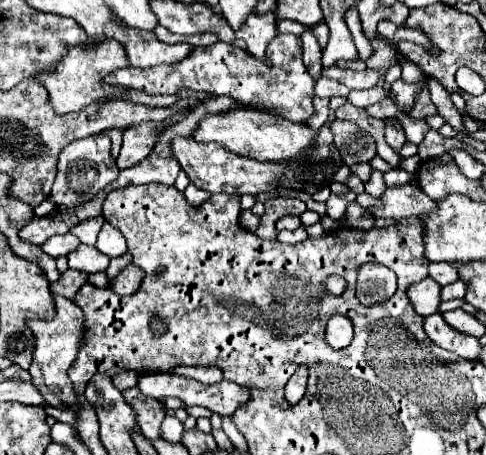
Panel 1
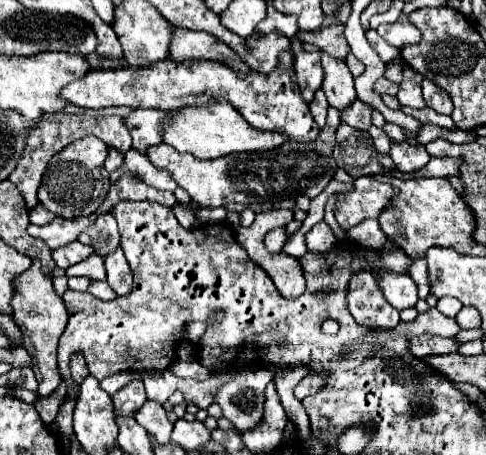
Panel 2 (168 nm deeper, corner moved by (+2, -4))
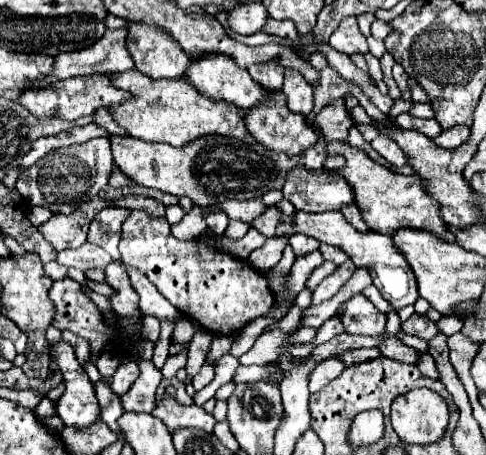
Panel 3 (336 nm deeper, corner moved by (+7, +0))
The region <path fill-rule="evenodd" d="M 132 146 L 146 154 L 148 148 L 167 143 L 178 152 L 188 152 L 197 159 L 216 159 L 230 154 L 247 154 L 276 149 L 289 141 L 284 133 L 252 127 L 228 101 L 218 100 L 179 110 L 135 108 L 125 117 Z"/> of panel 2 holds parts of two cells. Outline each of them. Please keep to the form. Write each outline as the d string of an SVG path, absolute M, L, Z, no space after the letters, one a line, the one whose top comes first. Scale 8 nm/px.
M228 101L187 106L179 109L179 114L164 125L163 142L178 152L188 152L197 159L216 159L230 154L247 154L276 149L289 141L284 133L252 127L242 118Z
M135 108L125 117L132 137L132 146L146 154L148 148L162 144L165 124L171 122L179 110Z

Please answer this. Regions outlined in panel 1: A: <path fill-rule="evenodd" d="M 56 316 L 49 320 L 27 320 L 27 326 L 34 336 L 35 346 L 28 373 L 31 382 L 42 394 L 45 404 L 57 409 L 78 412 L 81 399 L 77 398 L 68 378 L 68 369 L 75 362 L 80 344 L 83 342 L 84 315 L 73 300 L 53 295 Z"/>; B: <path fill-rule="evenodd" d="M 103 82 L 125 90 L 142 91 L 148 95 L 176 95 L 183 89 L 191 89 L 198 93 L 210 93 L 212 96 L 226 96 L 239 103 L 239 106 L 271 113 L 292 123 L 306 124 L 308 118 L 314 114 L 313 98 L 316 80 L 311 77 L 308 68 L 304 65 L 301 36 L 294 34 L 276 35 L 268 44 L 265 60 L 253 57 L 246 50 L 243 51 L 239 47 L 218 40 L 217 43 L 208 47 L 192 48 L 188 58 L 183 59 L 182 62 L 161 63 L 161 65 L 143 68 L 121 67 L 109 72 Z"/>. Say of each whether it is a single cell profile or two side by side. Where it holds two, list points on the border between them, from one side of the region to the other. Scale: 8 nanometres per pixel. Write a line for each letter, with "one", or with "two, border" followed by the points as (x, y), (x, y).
A: one
B: one

